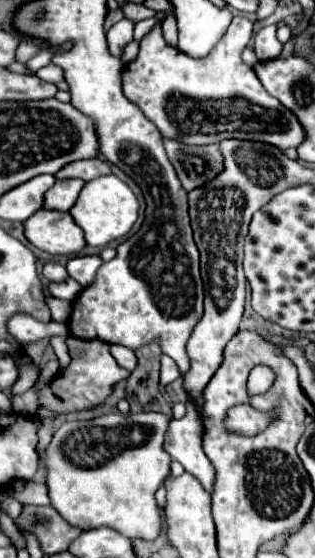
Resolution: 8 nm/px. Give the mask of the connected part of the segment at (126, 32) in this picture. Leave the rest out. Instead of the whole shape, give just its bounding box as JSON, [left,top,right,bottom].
[106,19,134,57]

